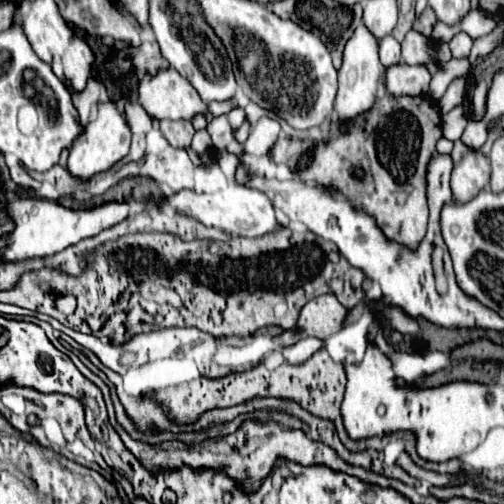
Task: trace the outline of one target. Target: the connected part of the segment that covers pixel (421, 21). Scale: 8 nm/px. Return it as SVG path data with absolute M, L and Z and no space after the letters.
M430 7L420 17L416 17L414 31L418 31L424 37L430 37L430 31L432 31L432 27L430 27Z

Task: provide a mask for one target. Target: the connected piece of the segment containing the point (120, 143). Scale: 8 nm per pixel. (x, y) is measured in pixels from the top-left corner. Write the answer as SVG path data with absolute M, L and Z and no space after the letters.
M114 101L100 103L96 119L90 121L82 129L82 133L78 135L78 139L72 143L70 157L68 157L68 171L72 175L80 177L80 179L88 179L94 173L110 169L116 161L120 161L122 157L128 155L130 139L132 139L132 129L128 125L128 119L126 119L124 111Z

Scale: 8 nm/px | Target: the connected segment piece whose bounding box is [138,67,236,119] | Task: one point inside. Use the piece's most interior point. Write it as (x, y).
(166, 95)

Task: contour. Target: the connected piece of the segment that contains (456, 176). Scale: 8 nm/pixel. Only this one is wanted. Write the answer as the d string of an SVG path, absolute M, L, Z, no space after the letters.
M470 149L452 169L452 195L456 203L470 201L480 189L488 185L490 179L490 163L488 159L476 151Z

